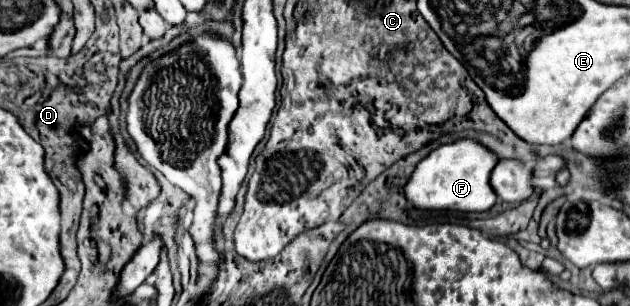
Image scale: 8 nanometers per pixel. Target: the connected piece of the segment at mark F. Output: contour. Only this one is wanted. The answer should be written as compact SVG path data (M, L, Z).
M458 140L442 144L416 166L408 184L404 186L404 196L418 210L486 212L498 200L492 186L488 186L490 172L496 166L496 162L498 162L496 154L476 144L474 140Z

